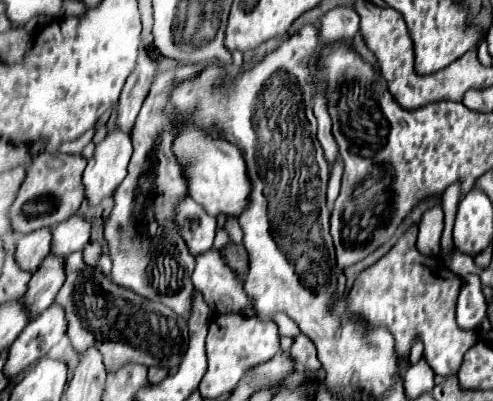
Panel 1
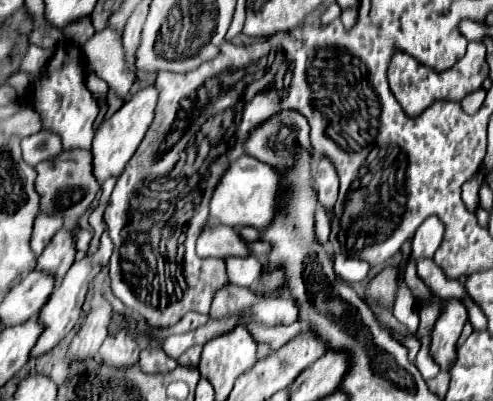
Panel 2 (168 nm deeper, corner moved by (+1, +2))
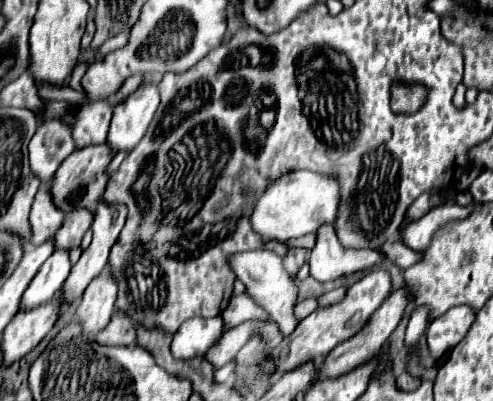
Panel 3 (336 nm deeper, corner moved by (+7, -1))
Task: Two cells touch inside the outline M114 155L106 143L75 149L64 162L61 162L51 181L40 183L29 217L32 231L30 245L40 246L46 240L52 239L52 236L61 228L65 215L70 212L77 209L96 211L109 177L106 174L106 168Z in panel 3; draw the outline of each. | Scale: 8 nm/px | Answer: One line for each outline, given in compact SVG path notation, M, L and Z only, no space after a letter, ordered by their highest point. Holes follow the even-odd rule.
M104 143L75 149L70 156L65 158L64 162L61 162L50 181L49 193L52 196L53 203L61 209L61 212L64 212L64 215L77 209L96 211L109 177L106 174L106 168L108 168L108 164L110 164L114 155L109 145Z
M50 181L40 183L31 207L29 223L32 236L30 245L40 246L61 228L65 219L64 212L53 203L49 193Z

